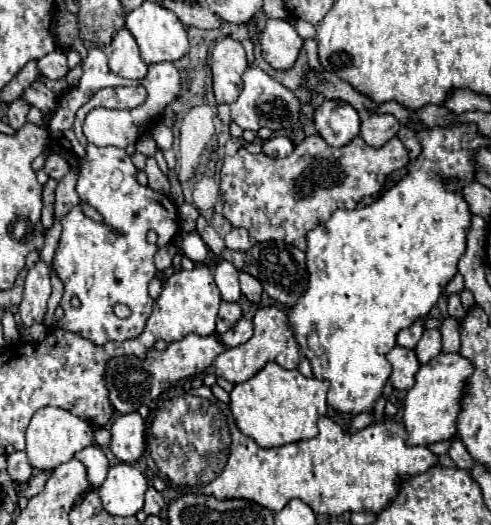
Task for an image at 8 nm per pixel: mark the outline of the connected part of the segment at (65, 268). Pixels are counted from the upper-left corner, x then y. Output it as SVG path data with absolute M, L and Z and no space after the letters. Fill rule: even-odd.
M142 86L102 88L78 110L76 122L74 122L74 134L88 152L88 156L80 162L80 178L76 182L76 192L78 192L82 204L96 208L96 212L102 216L102 222L88 220L88 216L82 210L82 204L74 206L62 218L62 236L60 236L60 244L58 244L56 258L54 258L54 270L56 270L56 274L60 276L60 280L64 284L64 296L60 300L60 306L64 308L64 316L56 322L56 326L64 328L68 332L80 334L82 338L88 338L96 344L104 344L104 342L110 342L110 340L128 340L128 338L136 338L136 336L142 334L142 330L146 326L146 320L152 312L152 304L154 304L152 298L148 296L148 284L156 274L154 254L158 252L158 248L168 244L174 238L174 234L178 232L178 210L176 210L174 202L168 196L164 196L162 192L156 192L148 186L140 186L136 182L136 178L134 178L136 168L134 168L130 156L120 148L94 146L82 134L82 124L84 124L84 118L90 110L94 110L98 106L102 106L102 108L138 108L138 106L144 104L144 100L146 100L146 88L142 88ZM148 230L154 230L158 234L156 244L148 244L148 240L146 240ZM72 296L80 298L80 308L74 308L70 304ZM114 304L126 304L132 310L132 316L126 318L126 320L118 318L112 310Z

